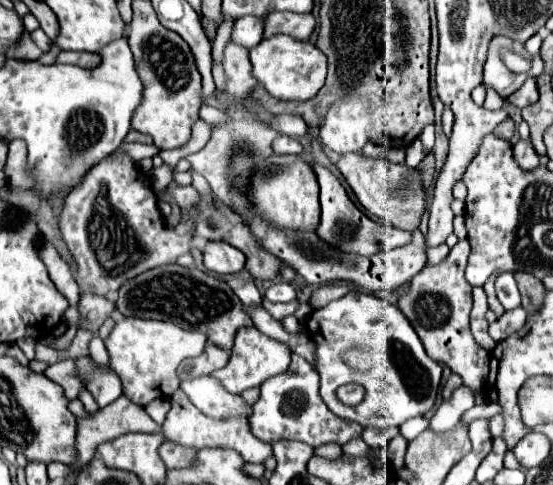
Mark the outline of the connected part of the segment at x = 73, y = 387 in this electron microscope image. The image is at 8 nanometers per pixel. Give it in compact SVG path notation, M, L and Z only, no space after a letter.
M61 360L57 364L47 366L45 376L49 380L53 380L55 384L59 384L65 390L67 398L77 398L79 390L83 388L83 382L79 382L79 376L77 376L73 360Z

